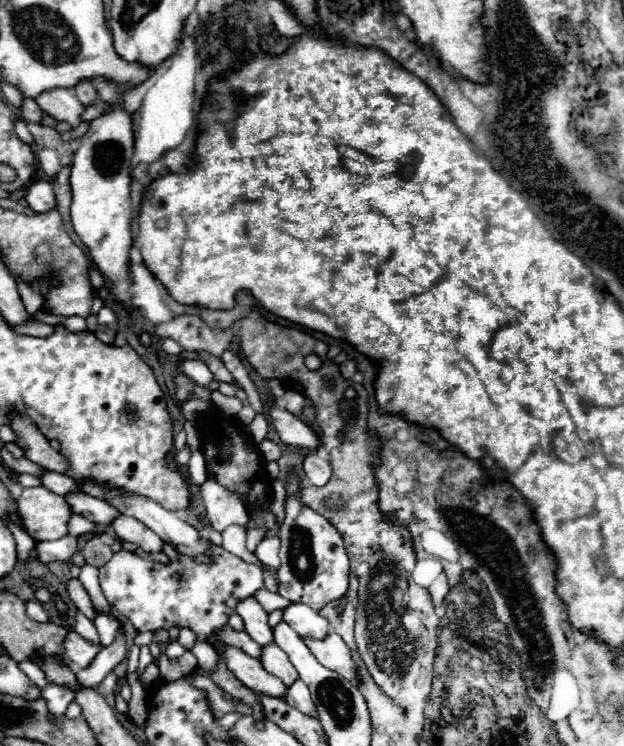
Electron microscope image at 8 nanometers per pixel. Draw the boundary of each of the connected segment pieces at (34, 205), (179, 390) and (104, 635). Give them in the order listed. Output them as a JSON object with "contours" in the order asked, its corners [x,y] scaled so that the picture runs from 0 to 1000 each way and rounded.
{"contours":[[[[54,243],[45,248],[45,259],[42,259],[42,269],[48,275],[48,280],[54,280],[58,286],[74,286],[80,280],[90,277],[90,261],[87,261],[87,251],[80,243]]],[[[298,503],[282,505],[282,532],[285,532],[285,538],[298,538],[304,532],[304,527],[311,524],[311,519],[314,519],[314,513],[308,508],[301,508]]],[[[154,822],[151,838],[154,838],[157,849],[160,849],[160,862],[163,862],[163,867],[173,867],[173,865],[183,859],[183,849],[189,849],[192,832],[186,832],[186,827],[179,827],[179,824]]]]}

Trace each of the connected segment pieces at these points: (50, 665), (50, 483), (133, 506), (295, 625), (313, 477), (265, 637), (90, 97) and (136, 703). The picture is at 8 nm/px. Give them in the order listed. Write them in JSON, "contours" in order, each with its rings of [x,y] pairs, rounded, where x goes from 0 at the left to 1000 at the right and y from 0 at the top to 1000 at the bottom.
{"contours":[[[[77,881],[77,883],[54,883],[54,886],[67,894],[67,899],[74,902],[80,916],[96,916],[96,918],[119,918],[122,916],[119,899],[109,891],[99,891],[90,883],[83,883],[83,881]]],[[[74,631],[67,637],[67,647],[74,655],[80,655],[90,664],[109,664],[109,661],[128,661],[128,653],[119,642],[99,637],[99,634],[87,634],[87,631]]],[[[128,645],[128,653],[131,653],[135,661],[144,661],[147,666],[160,666],[160,669],[173,672],[176,677],[183,677],[186,682],[192,682],[192,688],[208,690],[208,693],[218,693],[221,698],[228,698],[234,706],[240,706],[247,714],[253,714],[266,728],[272,728],[285,741],[295,741],[295,744],[308,747],[308,749],[317,752],[317,755],[330,755],[330,757],[343,755],[343,747],[337,747],[337,744],[330,741],[333,733],[337,733],[337,725],[327,723],[327,720],[321,720],[317,709],[308,706],[304,701],[298,701],[298,696],[295,696],[288,688],[269,685],[269,682],[263,682],[260,677],[253,677],[253,674],[234,669],[234,666],[215,666],[215,664],[196,661],[196,658],[189,658],[189,655],[176,655],[176,653],[170,653],[170,650],[151,650],[151,647],[144,647],[144,645]]],[[[468,808],[455,816],[455,832],[484,854],[497,857],[519,857],[532,849],[529,835],[503,816],[484,808]]],[[[497,607],[487,615],[487,634],[497,650],[522,650],[532,637],[532,626],[529,618],[510,613],[506,607]]],[[[397,800],[381,808],[378,822],[391,830],[394,849],[417,865],[433,865],[439,862],[439,846],[429,838],[429,822],[420,816],[420,811],[407,803]]],[[[131,109],[131,111],[125,111],[122,117],[119,117],[119,125],[122,125],[122,130],[141,143],[141,141],[147,141],[151,135],[157,135],[157,122],[147,117],[147,111],[141,111],[141,109]]],[[[221,899],[215,902],[202,902],[202,913],[212,924],[212,934],[208,934],[208,964],[218,969],[218,972],[231,972],[234,966],[234,958],[237,958],[237,942],[234,942],[234,926],[228,924],[224,918],[224,910],[221,910]]]]}

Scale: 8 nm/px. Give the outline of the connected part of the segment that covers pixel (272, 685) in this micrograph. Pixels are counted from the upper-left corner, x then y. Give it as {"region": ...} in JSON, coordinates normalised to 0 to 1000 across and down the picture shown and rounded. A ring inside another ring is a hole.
{"region":[[[343,862],[343,867],[356,867],[359,865],[359,883],[365,897],[404,926],[426,932],[426,934],[442,934],[442,937],[455,937],[458,934],[458,918],[433,905],[420,889],[413,883],[404,883],[401,878],[394,878],[388,870],[369,867],[362,862]]]}

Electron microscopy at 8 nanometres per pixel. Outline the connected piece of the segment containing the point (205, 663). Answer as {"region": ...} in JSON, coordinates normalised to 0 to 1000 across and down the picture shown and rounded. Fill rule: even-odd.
{"region":[[[314,859],[304,873],[311,875],[311,881],[317,883],[317,891],[321,891],[324,897],[333,897],[333,899],[346,897],[349,878],[346,878],[346,873],[343,873],[343,867],[340,867],[337,862],[330,862],[330,859]]]}

